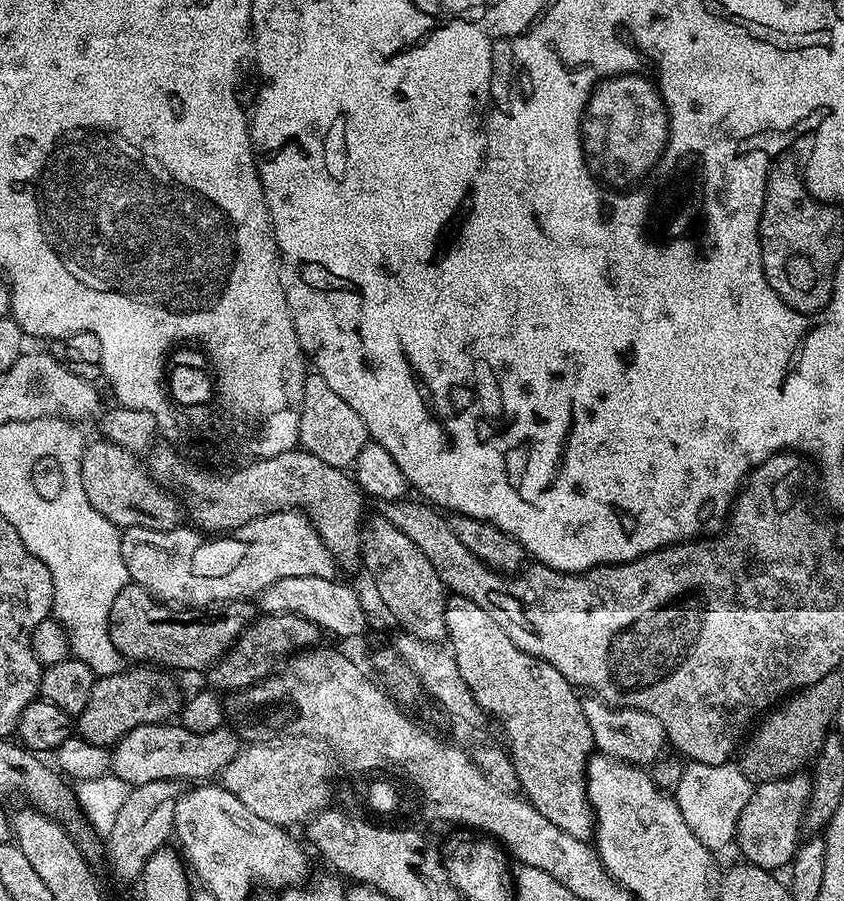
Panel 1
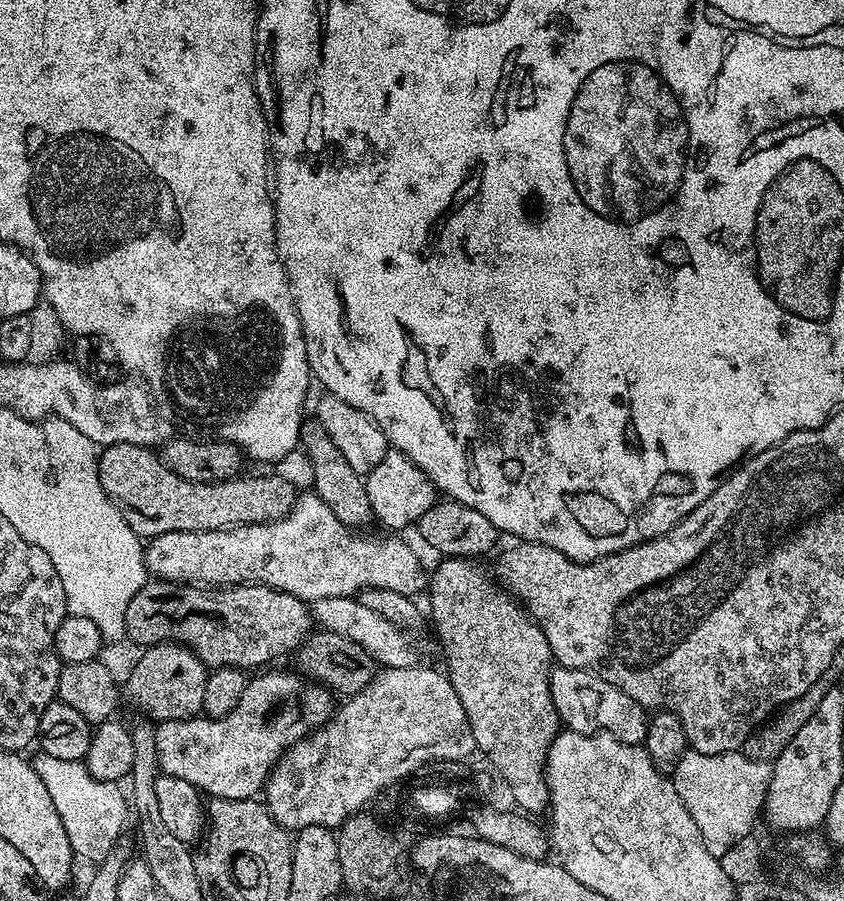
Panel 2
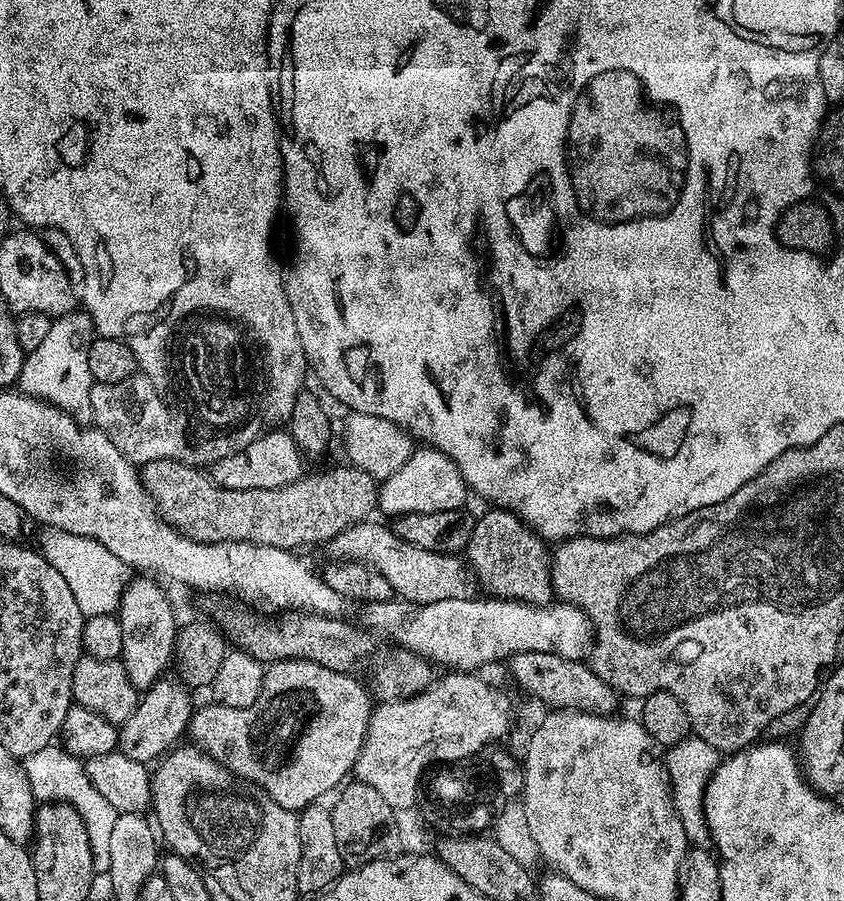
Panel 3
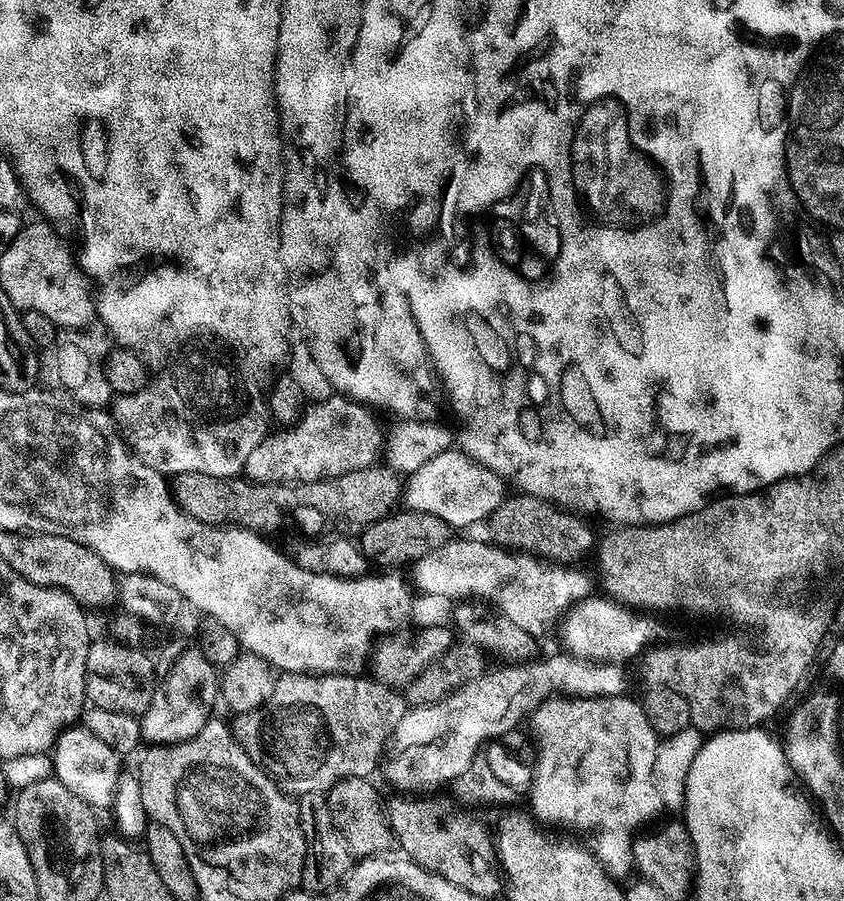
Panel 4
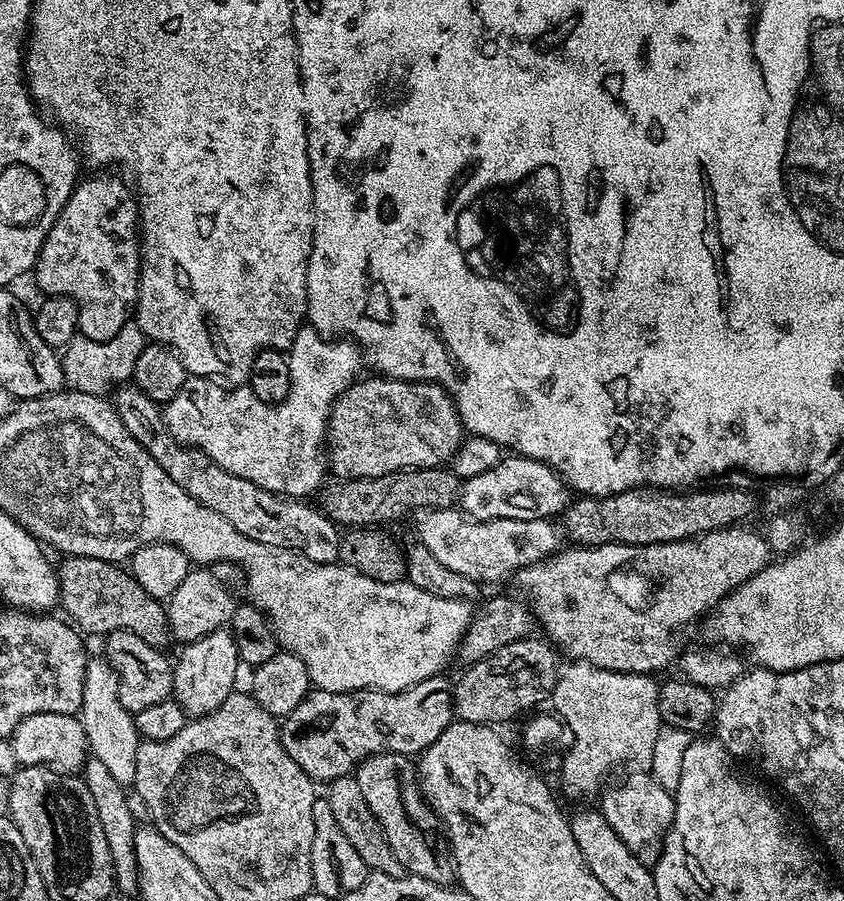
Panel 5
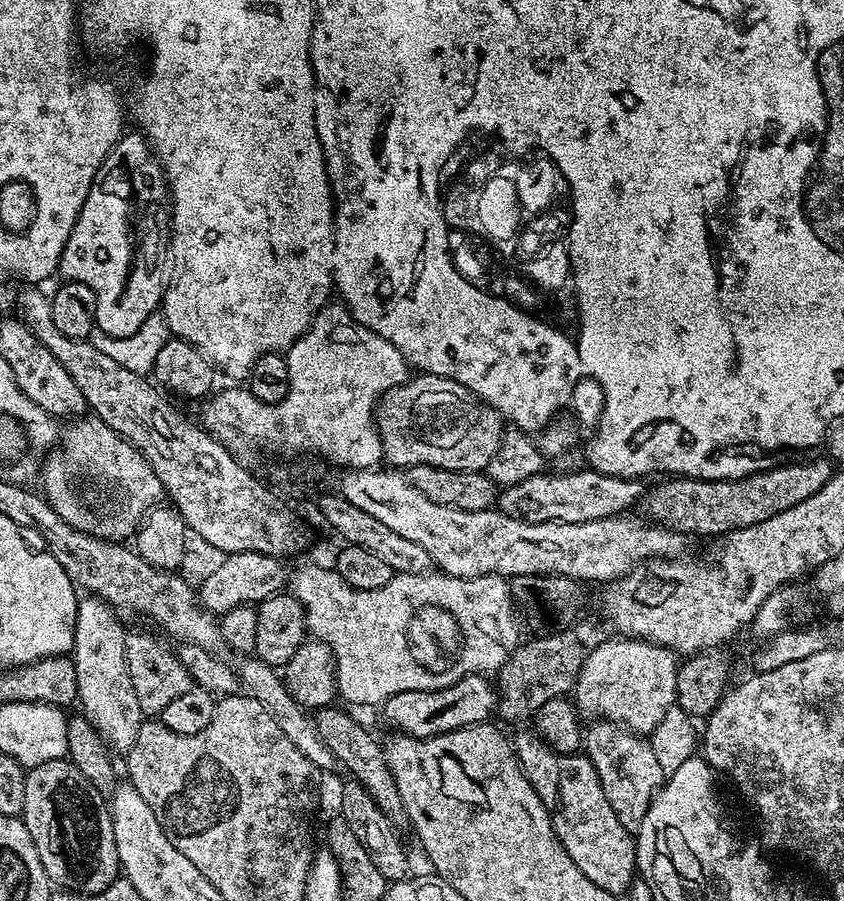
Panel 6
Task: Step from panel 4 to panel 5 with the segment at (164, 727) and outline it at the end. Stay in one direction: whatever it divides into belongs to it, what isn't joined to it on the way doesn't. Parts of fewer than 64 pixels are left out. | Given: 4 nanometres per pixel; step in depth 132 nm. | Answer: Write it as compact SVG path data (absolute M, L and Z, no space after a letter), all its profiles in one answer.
M227 627L218 628L185 643L180 650L180 657L175 657L172 665L172 696L176 703L192 718L218 710L237 687L236 671L242 668L235 636Z

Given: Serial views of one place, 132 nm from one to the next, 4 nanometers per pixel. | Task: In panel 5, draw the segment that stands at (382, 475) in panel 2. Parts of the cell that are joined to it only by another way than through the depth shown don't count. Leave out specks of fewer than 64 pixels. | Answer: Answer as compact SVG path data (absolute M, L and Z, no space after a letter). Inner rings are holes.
M512 454L499 464L461 483L458 508L473 520L548 520L559 517L570 503L570 489L563 478L549 464ZM569 496L569 497L568 497Z

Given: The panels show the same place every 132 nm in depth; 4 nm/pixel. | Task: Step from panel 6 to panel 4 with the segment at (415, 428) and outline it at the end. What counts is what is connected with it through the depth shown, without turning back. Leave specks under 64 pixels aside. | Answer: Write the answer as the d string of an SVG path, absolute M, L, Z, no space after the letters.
M346 394L331 395L312 405L309 403L303 409L304 416L298 424L288 430L273 431L262 442L258 442L251 453L249 467L244 471L247 479L255 480L258 484L308 483L373 467L379 461L379 456L381 459L386 444L384 429L374 416L375 411Z

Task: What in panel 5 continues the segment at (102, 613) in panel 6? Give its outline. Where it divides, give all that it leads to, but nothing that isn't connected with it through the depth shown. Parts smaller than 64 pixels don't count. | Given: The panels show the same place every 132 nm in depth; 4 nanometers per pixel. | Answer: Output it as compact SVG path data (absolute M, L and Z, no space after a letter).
M89 659L78 719L88 739L91 757L101 760L118 783L125 786L135 785L136 763L142 737L136 729L133 713L128 712L120 701L120 680L107 659Z

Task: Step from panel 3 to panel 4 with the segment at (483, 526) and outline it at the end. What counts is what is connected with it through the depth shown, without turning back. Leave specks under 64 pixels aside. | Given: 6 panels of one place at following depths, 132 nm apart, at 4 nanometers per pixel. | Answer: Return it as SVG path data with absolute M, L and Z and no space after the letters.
M527 494L515 495L509 495L490 517L491 539L499 547L537 554L565 566L571 565L579 556L584 556L591 548L593 551L597 547L598 535L584 521L587 519L583 515L553 504L551 500Z

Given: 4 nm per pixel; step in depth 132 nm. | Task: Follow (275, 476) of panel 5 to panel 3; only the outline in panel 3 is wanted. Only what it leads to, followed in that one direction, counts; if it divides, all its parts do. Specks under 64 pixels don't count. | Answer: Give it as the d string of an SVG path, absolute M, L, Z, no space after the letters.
M135 374L117 384L93 383L88 393L88 406L95 427L101 428L110 442L122 450L124 457L137 466L155 460L180 460L183 464L191 464L193 460L208 460L216 454L225 453L232 446L238 446L241 440L228 438L214 446L195 448L186 438L188 428L182 430L169 417L143 374Z

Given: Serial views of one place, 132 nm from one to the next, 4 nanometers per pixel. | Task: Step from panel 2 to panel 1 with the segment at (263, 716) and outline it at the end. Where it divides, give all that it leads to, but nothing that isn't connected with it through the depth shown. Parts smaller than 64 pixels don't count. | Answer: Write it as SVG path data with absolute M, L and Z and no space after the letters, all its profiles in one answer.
M178 722L143 724L130 730L130 734L122 737L111 749L110 772L119 783L129 786L159 780L208 782L223 773L224 768L236 757L241 747L241 737L228 726L214 730L210 734L194 734Z

